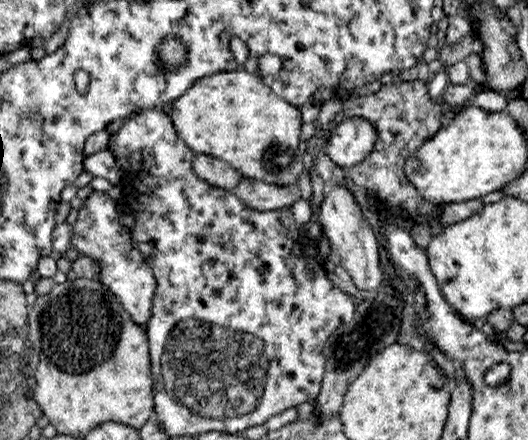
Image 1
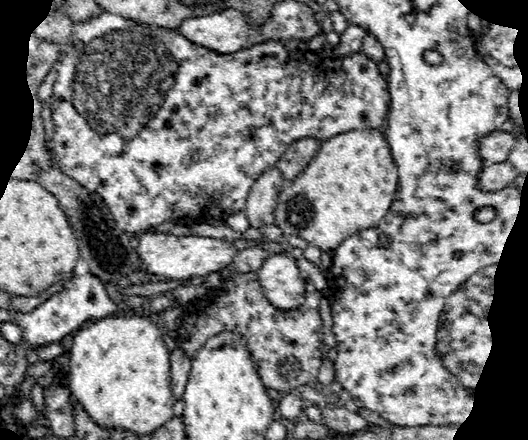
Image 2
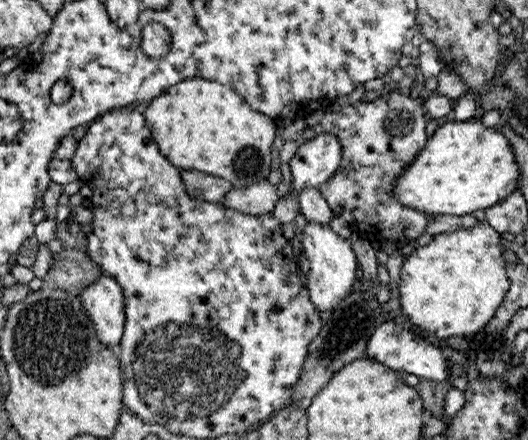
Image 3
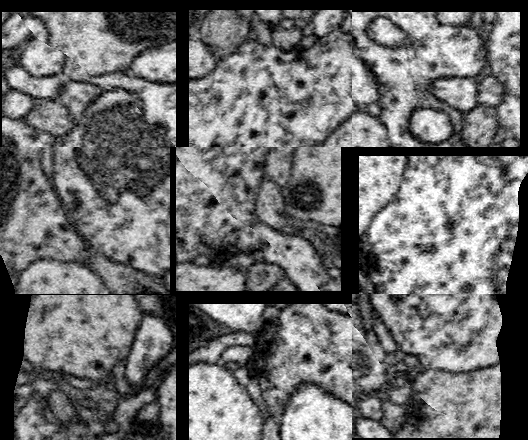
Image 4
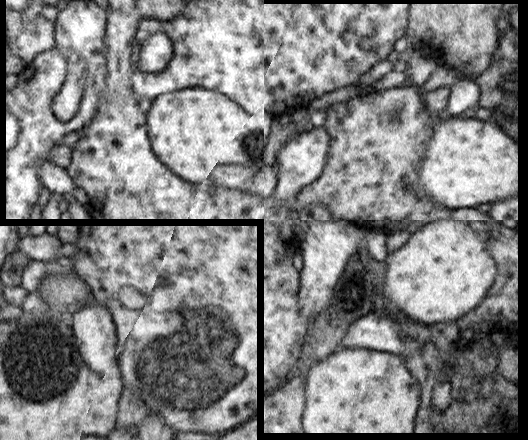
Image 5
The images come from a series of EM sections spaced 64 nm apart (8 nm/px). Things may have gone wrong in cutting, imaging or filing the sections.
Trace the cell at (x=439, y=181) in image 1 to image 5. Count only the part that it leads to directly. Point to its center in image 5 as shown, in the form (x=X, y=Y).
(x=468, y=162)

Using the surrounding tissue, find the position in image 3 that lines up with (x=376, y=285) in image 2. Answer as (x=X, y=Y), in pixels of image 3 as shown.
(x=292, y=67)

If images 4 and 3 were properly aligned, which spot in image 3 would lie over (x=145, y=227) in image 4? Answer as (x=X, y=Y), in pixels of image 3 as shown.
(x=270, y=341)

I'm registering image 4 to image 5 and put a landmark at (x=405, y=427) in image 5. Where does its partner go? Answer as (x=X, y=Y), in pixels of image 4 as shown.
(x=55, y=362)

